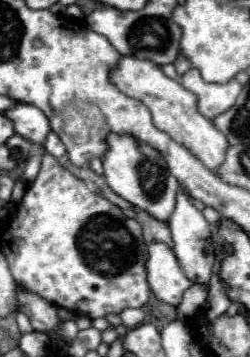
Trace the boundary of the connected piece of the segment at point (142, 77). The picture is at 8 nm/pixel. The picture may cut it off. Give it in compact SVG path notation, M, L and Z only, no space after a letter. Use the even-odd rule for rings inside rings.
M124 55L118 59L116 67L110 69L110 81L132 99L142 101L154 119L154 125L168 133L174 141L188 147L210 171L216 171L216 167L224 161L224 153L228 147L228 141L224 133L220 133L210 119L202 117L196 109L196 95L184 89L178 81L166 77L162 73L162 67L156 63L150 63L148 59L134 59L134 55Z

